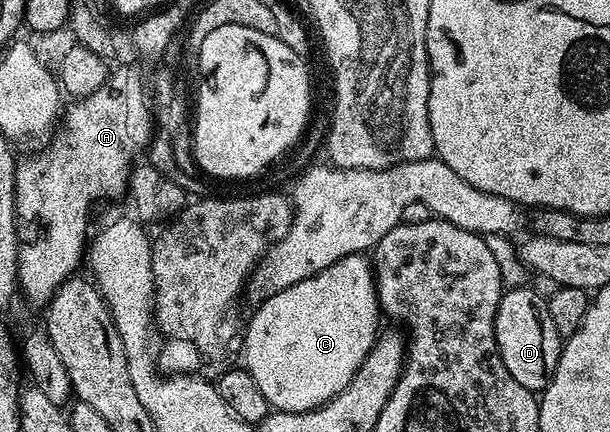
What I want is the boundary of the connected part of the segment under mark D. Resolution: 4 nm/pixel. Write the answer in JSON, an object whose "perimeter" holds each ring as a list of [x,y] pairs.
{"perimeter":[[[528,285],[505,290],[496,314],[496,344],[510,377],[534,393],[543,392],[558,365],[562,346],[547,298]]]}

